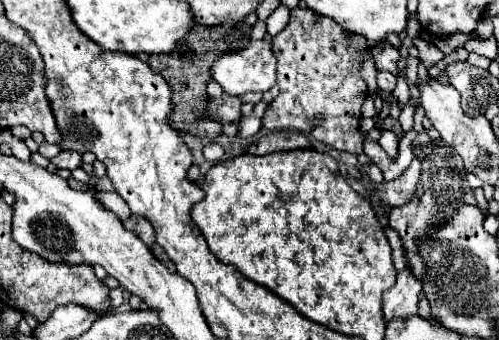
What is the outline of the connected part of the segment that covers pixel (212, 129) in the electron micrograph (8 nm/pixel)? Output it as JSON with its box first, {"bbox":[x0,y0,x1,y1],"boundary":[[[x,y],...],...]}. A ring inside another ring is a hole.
{"bbox":[148,21,252,139],"boundary":[[[226,21],[222,25],[204,27],[204,25],[192,25],[182,41],[176,43],[176,47],[170,53],[158,53],[150,55],[148,65],[160,73],[172,91],[172,117],[176,131],[186,133],[198,133],[200,137],[216,139],[222,133],[222,125],[218,121],[206,119],[206,83],[210,81],[210,67],[212,63],[224,53],[224,51],[238,51],[250,43],[250,31],[252,25],[246,21]]]}

